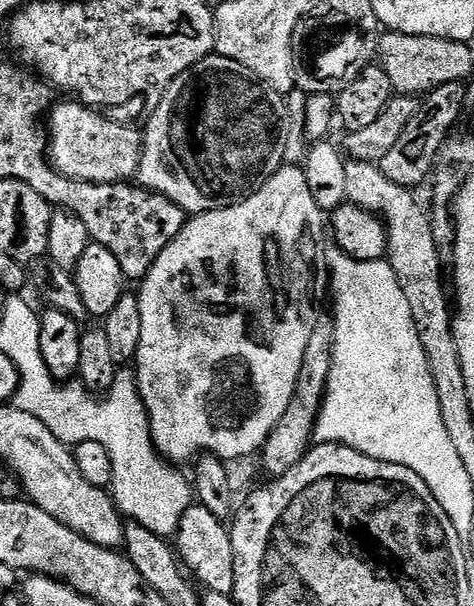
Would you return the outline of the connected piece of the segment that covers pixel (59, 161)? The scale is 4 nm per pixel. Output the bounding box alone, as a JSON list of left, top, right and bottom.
[46,101,142,183]

